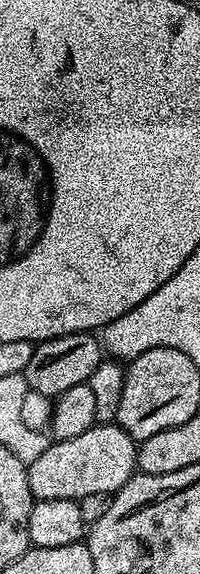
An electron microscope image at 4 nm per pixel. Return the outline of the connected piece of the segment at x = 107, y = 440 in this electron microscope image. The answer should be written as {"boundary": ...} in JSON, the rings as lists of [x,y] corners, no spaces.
{"boundary":[[[94,425],[87,433],[79,433],[79,437],[50,442],[40,457],[28,464],[29,488],[34,500],[79,501],[92,495],[116,493],[135,474],[137,448],[132,437],[116,425]]]}

